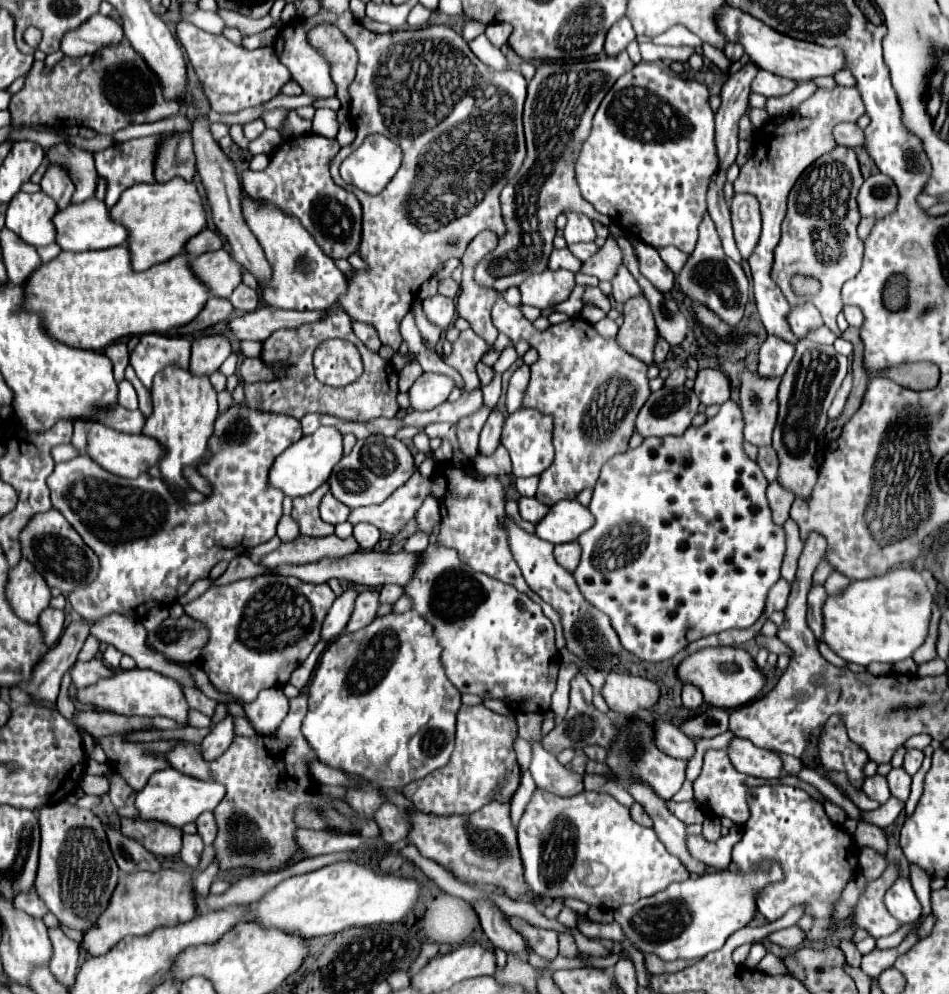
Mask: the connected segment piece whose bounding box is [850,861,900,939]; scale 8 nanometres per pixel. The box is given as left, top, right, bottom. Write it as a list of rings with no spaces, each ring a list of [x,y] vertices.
[[[890,861],[878,879],[866,881],[864,891],[856,907],[852,909],[852,917],[850,917],[852,925],[868,931],[868,935],[874,939],[892,935],[900,927],[900,923],[896,923],[896,919],[888,913],[888,909],[882,903],[884,893],[892,887],[892,883],[898,877],[900,877],[900,863]]]

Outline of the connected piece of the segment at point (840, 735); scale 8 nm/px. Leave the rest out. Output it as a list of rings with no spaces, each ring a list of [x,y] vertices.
[[[832,717],[822,733],[820,733],[820,761],[824,769],[844,771],[848,773],[848,779],[860,787],[864,781],[862,767],[868,761],[868,755],[864,749],[860,749],[856,743],[852,743],[844,731],[844,723],[840,723],[840,717]]]

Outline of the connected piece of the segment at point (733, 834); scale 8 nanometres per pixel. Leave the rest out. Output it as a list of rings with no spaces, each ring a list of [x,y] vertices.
[[[732,827],[730,833],[726,837],[720,837],[718,841],[706,841],[704,837],[688,837],[688,849],[696,859],[722,871],[730,867],[730,851],[740,839],[742,827]]]

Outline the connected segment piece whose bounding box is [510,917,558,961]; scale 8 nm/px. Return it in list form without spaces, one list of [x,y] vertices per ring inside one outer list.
[[[510,917],[510,923],[512,927],[524,935],[528,941],[530,941],[530,947],[544,959],[552,961],[558,953],[558,931],[552,931],[552,929],[538,929],[538,927],[532,927],[528,925],[526,921],[518,919],[518,917]]]

